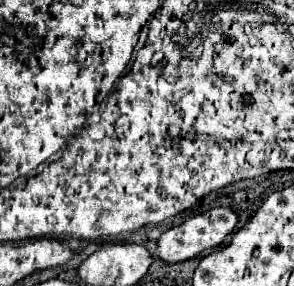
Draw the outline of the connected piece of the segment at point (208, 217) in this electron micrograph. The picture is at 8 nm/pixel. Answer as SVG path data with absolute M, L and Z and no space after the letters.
M216 207L216 209L210 209L210 211L204 211L188 221L184 221L182 225L178 227L172 227L168 231L164 231L156 243L156 257L162 261L162 263L182 263L182 261L188 261L188 259L194 259L198 257L200 253L204 251L210 251L218 245L224 243L226 235L232 233L236 227L236 213L228 207Z

